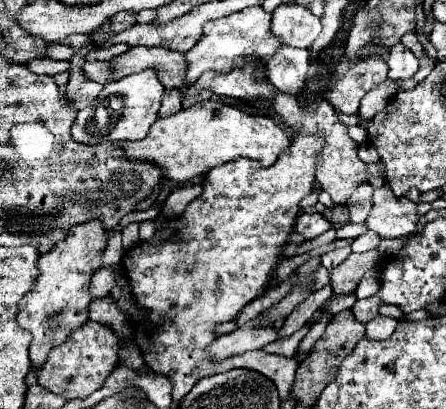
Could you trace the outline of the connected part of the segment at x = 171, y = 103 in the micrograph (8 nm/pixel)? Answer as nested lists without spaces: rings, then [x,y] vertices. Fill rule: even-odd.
[[[164,92],[162,98],[162,108],[160,108],[160,116],[170,116],[176,114],[182,108],[182,94],[180,92]]]

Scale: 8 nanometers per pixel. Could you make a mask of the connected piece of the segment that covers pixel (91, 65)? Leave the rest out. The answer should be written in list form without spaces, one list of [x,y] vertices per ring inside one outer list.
[[[86,62],[84,64],[84,74],[86,78],[100,82],[100,84],[108,84],[110,80],[114,80],[112,70],[110,70],[110,62]]]

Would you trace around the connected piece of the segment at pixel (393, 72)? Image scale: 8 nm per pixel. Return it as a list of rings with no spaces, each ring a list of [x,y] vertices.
[[[394,44],[388,50],[388,78],[404,80],[414,76],[416,72],[418,72],[416,56],[404,44]]]

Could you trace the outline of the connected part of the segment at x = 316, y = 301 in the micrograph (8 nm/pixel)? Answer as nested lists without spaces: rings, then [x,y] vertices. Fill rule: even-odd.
[[[330,286],[312,292],[304,302],[300,302],[300,304],[290,312],[290,316],[286,318],[284,326],[278,330],[278,336],[280,336],[280,338],[288,338],[288,336],[292,336],[296,330],[300,330],[300,328],[312,318],[312,314],[314,314],[330,296],[332,296]]]

